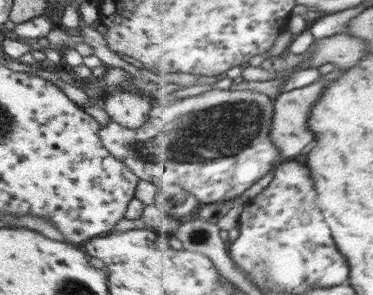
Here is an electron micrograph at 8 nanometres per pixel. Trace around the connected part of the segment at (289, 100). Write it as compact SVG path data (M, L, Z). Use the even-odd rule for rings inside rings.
M319 79L307 86L289 90L278 95L274 105L272 140L274 140L274 144L282 152L281 161L301 159L307 152L308 147L311 148L316 144L316 134L314 134L309 126L310 115L312 115L313 109L316 107L318 99L326 91L328 84L329 82L326 79Z

